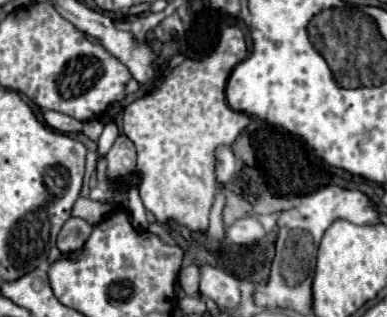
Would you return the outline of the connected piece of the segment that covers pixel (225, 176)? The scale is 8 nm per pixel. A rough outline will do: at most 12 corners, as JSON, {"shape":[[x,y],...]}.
{"shape":[[220,147],[218,181],[226,185],[236,171],[236,157],[230,147]]}

